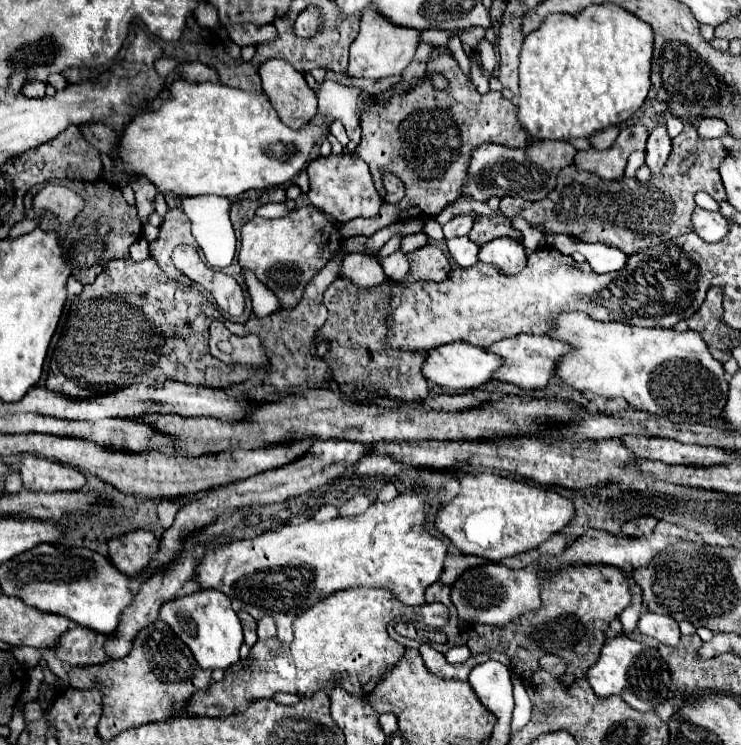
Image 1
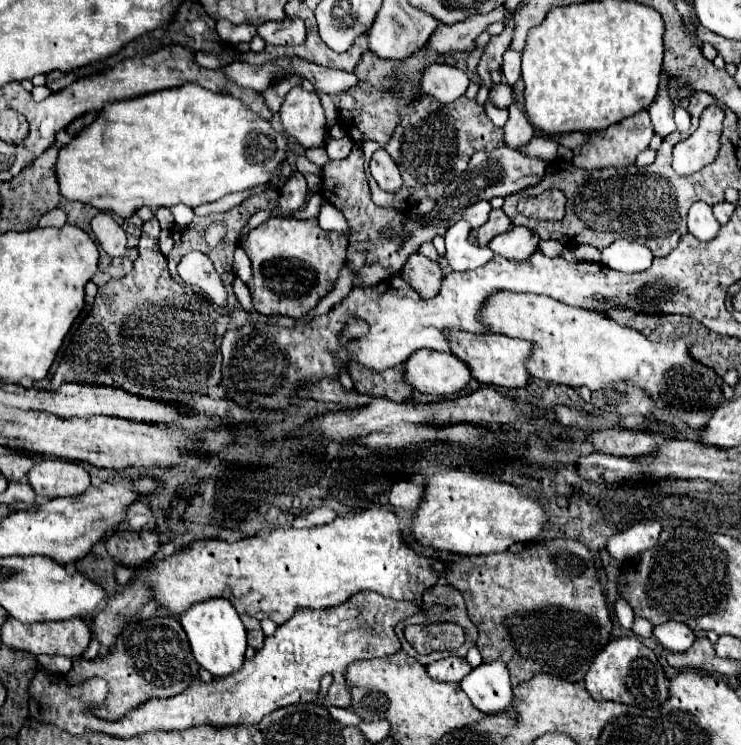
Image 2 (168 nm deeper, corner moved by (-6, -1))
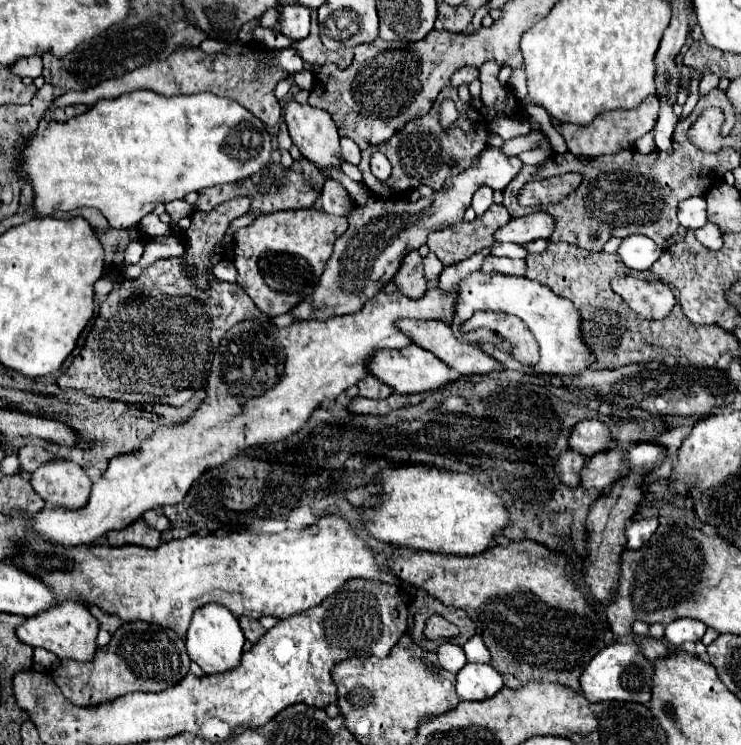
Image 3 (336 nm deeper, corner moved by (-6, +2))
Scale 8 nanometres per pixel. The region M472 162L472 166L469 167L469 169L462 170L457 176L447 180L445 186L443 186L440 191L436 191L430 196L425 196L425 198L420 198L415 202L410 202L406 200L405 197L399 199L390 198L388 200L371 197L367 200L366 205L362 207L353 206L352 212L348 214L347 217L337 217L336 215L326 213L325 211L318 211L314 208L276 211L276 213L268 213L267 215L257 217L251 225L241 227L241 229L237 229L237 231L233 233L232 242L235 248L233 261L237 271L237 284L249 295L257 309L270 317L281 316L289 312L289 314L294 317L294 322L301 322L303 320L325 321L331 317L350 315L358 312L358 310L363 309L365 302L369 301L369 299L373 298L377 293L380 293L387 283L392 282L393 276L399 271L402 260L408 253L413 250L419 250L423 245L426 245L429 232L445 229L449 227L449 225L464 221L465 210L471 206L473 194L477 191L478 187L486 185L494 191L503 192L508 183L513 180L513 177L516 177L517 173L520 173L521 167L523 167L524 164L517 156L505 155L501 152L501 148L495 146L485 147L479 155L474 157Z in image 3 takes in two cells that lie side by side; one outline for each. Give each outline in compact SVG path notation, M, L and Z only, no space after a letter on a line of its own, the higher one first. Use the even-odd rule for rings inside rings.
M495 146L485 147L479 155L474 157L472 162L469 169L462 170L457 176L447 180L440 191L420 198L418 201L410 202L405 197L388 200L371 197L367 200L366 205L362 207L353 206L352 212L346 217L347 230L333 243L333 254L325 264L315 290L313 290L311 296L289 310L289 314L294 317L294 322L303 320L325 321L331 317L350 315L363 309L365 302L380 293L387 283L392 282L393 276L399 271L403 258L411 251L419 250L423 245L426 245L429 232L445 229L449 225L464 221L465 210L471 206L473 194L478 187L486 185L494 191L503 192L508 183L513 180L513 177L520 173L524 164L517 156L505 155L501 152L501 148Z
M314 208L283 210L261 215L245 227L233 233L234 266L237 284L249 295L257 309L265 315L281 316L311 296L325 264L333 254L333 243L347 230L346 217L337 217Z

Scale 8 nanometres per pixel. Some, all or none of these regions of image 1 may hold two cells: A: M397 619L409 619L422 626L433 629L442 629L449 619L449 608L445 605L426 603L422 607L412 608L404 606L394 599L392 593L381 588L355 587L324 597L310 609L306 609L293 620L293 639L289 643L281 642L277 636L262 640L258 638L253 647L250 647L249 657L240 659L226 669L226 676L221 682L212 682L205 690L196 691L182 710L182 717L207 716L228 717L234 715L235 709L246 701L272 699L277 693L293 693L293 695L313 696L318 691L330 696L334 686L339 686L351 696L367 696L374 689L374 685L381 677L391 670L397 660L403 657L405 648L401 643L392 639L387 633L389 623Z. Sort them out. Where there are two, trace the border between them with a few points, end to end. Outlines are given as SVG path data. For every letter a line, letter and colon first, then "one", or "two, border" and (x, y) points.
A: one

